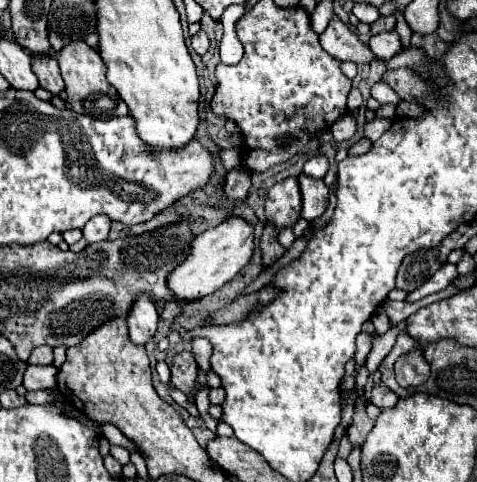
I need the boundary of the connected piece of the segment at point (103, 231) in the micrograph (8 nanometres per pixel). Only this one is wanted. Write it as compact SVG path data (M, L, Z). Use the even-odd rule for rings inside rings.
M97 214L97 218L91 218L85 228L83 228L83 238L91 244L91 242L101 242L107 240L109 234L109 224L111 220L105 218L105 214Z

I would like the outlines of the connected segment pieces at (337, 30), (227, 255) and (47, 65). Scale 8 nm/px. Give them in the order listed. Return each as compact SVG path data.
M333 14L329 26L319 36L319 40L321 40L323 50L341 62L371 64L375 60L371 50L357 38L357 34L353 34L347 28L347 24L341 22L337 14Z
M229 218L217 228L211 228L193 238L189 254L181 266L177 266L169 278L167 286L177 302L195 302L207 294L219 290L225 282L233 280L235 274L251 260L253 254L253 226L241 218Z
M33 56L33 70L39 78L39 84L41 88L45 88L47 92L51 92L53 96L61 94L63 88L65 88L65 82L59 74L59 66L57 66L57 60L51 56Z

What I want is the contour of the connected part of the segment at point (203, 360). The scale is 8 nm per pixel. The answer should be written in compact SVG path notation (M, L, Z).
M193 338L193 354L195 354L195 360L199 364L201 370L209 372L211 370L211 364L209 364L209 356L211 356L211 342L207 338Z

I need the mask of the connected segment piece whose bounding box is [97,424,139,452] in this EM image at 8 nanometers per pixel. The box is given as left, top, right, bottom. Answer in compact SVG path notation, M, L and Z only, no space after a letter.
M97 424L97 426L101 428L103 438L107 438L111 444L123 446L123 448L127 448L129 452L139 452L139 448L137 448L133 442L129 442L129 438L125 438L125 434L121 434L113 424Z

